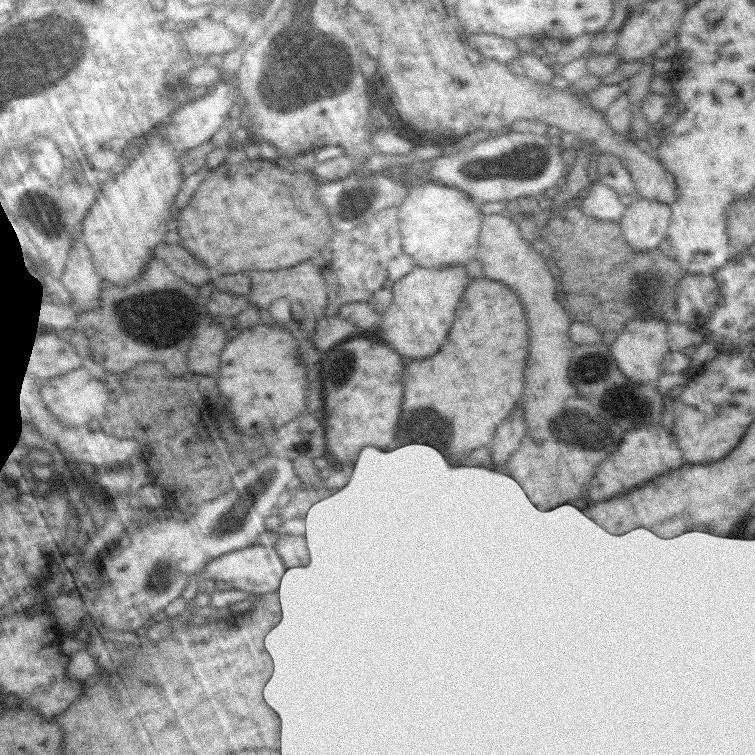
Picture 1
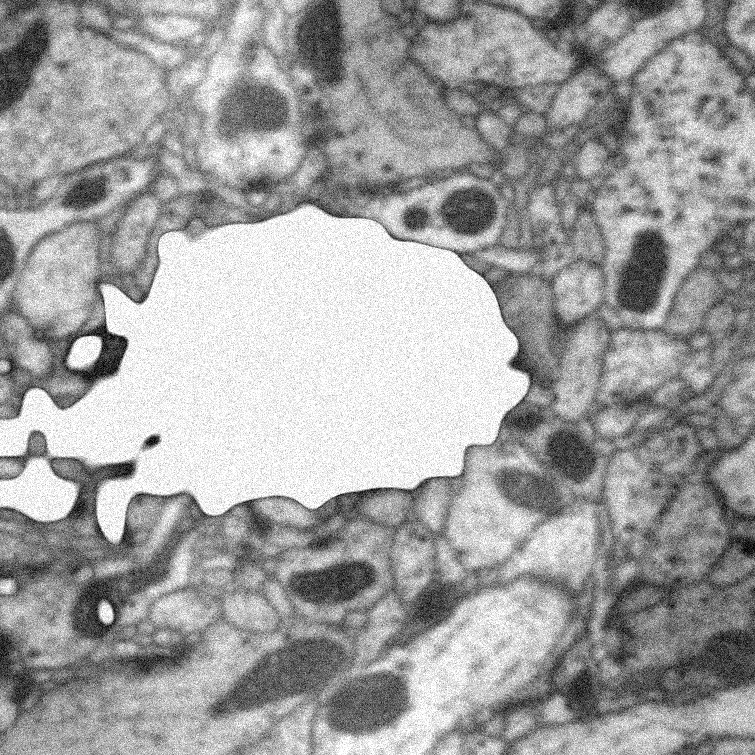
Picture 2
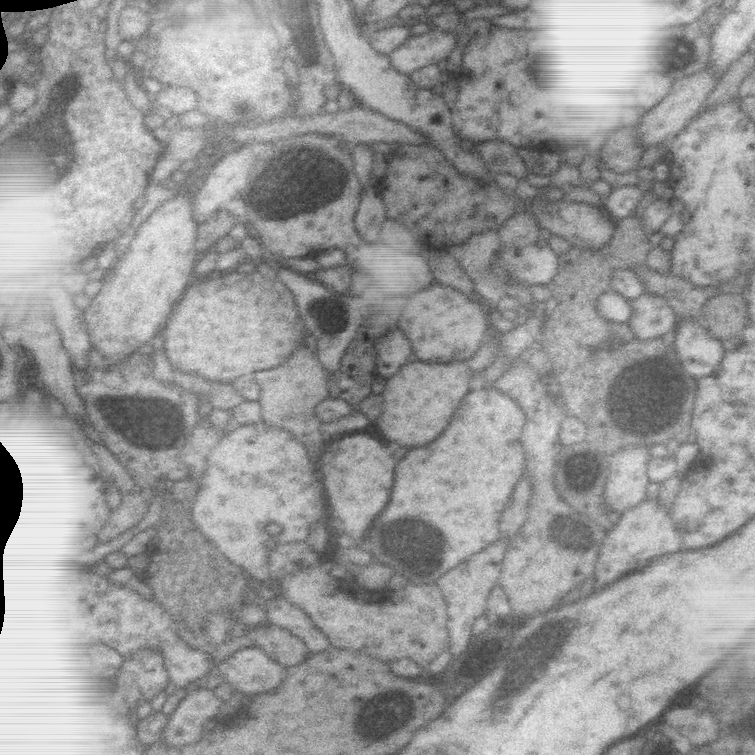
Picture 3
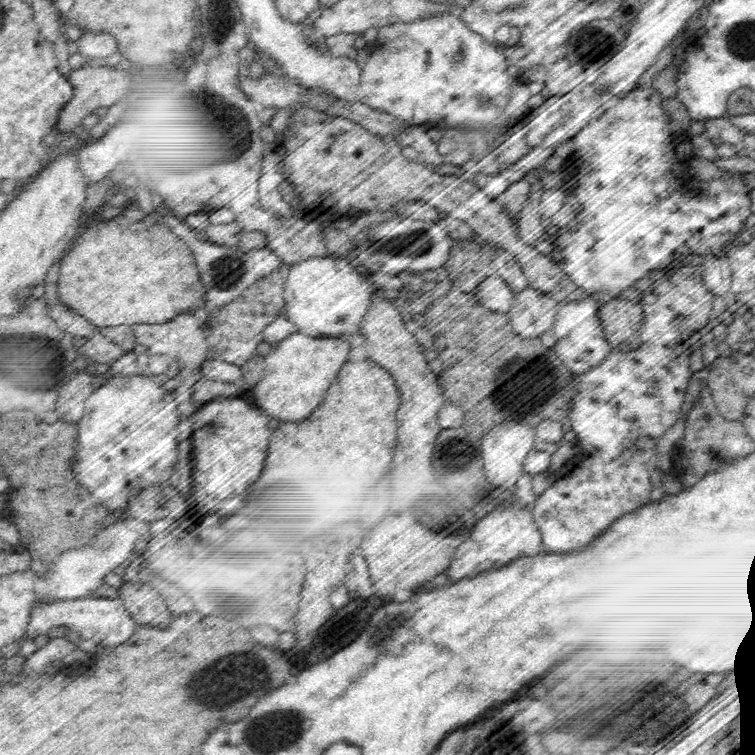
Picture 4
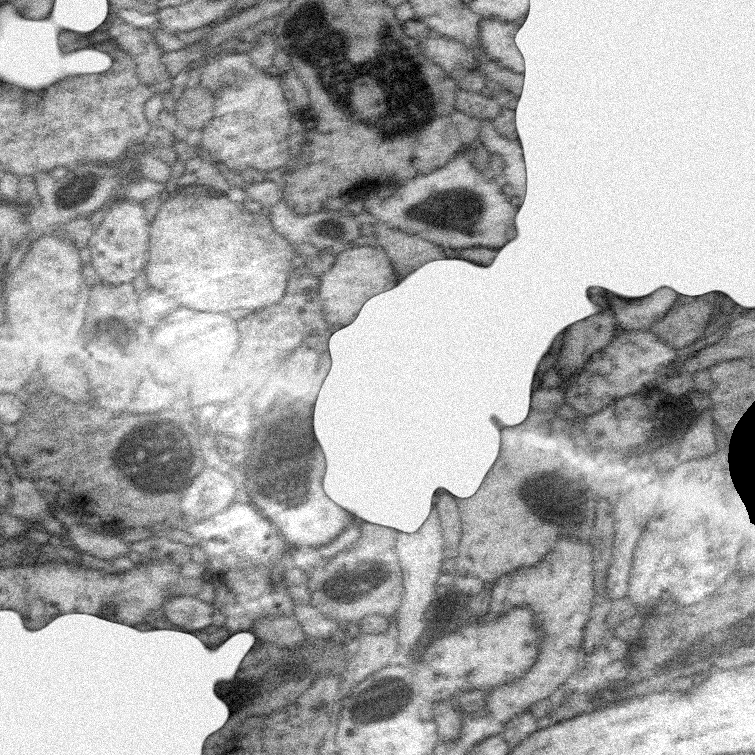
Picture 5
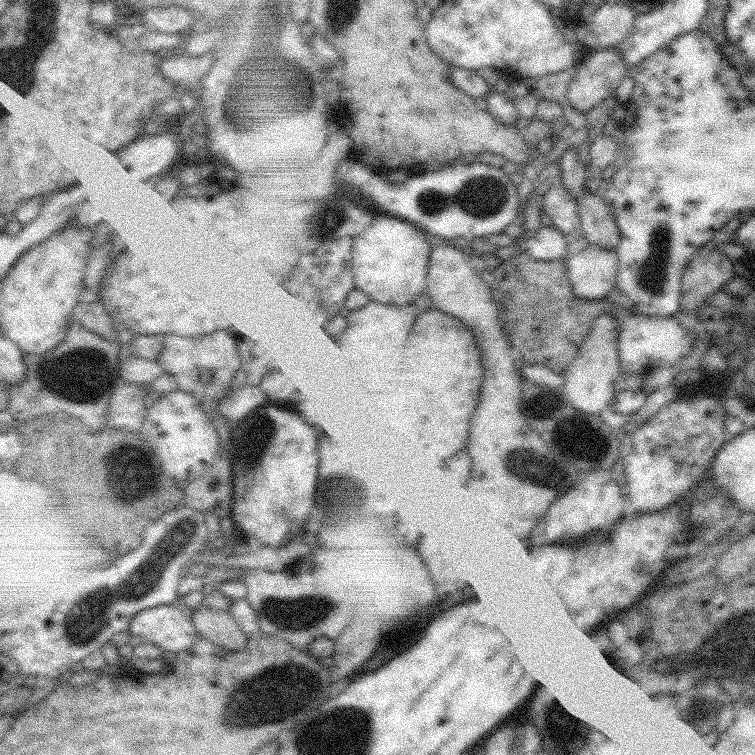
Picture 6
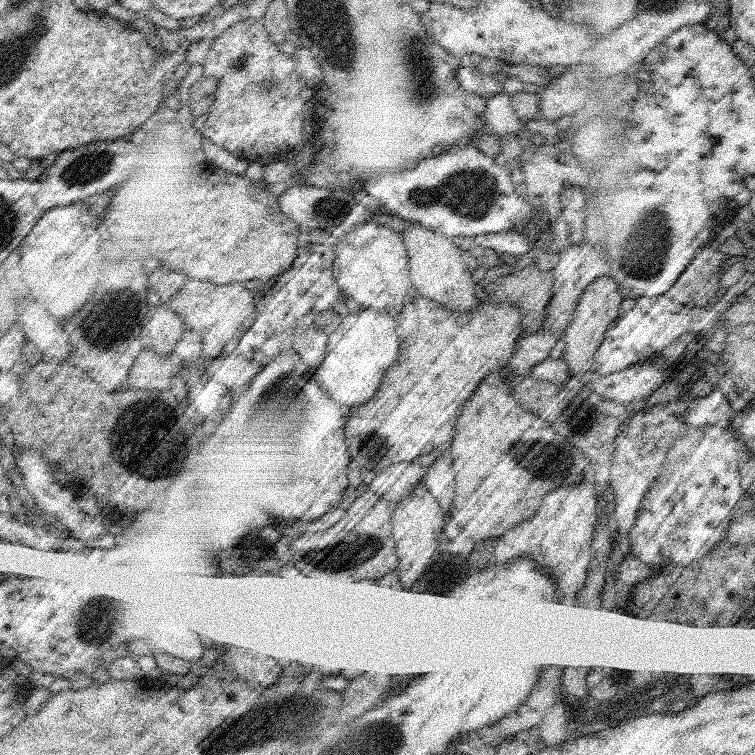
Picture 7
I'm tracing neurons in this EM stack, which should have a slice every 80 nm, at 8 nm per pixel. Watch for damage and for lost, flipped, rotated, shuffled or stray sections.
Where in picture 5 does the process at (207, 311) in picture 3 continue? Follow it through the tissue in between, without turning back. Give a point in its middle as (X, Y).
(213, 255)

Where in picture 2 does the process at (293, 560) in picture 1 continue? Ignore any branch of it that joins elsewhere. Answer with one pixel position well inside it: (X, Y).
(248, 611)

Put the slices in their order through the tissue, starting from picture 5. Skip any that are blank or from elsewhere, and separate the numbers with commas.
5, 7, 2, 6, 1, 4, 3

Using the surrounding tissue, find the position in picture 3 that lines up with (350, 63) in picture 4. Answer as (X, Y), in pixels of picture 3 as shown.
(441, 91)

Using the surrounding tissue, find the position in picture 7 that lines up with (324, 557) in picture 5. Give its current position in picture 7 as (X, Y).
(319, 533)

